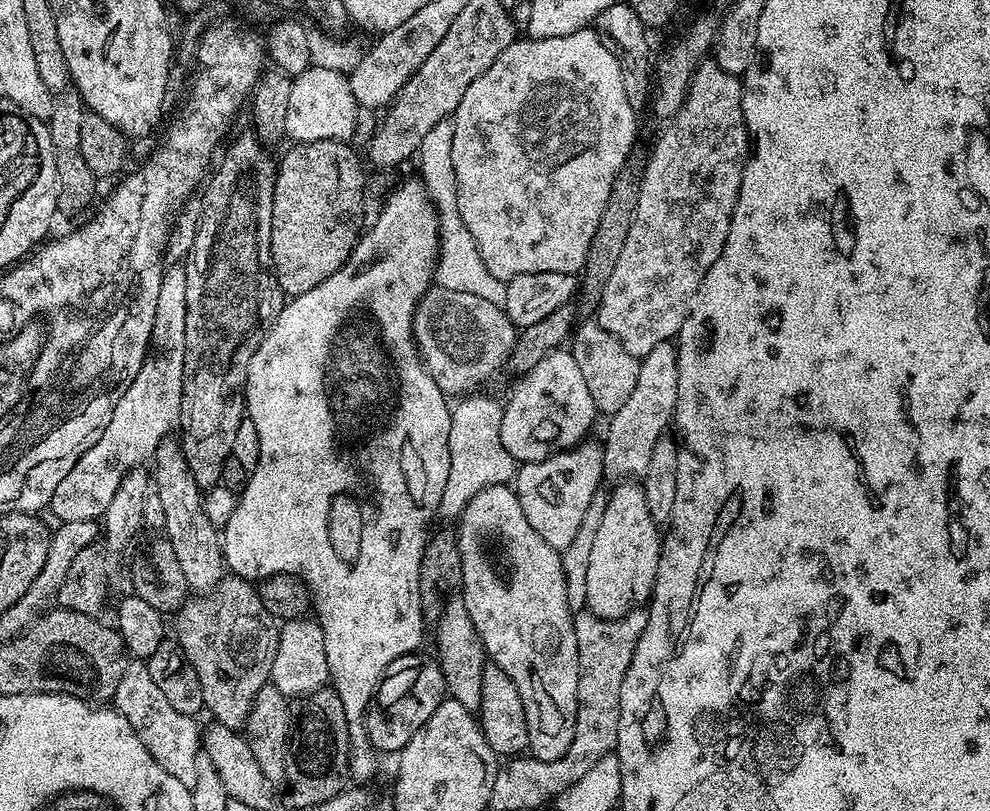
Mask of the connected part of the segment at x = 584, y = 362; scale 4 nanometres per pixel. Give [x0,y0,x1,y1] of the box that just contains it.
[570,322,640,414]

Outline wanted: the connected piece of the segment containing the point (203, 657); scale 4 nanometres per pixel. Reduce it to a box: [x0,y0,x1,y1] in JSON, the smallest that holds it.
[174,575,280,730]

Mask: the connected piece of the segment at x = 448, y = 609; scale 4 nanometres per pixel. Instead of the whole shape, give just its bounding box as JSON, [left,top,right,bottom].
[434,599,486,713]

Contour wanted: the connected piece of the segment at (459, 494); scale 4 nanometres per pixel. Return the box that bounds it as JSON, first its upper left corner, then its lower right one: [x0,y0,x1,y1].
[439,398,510,521]

